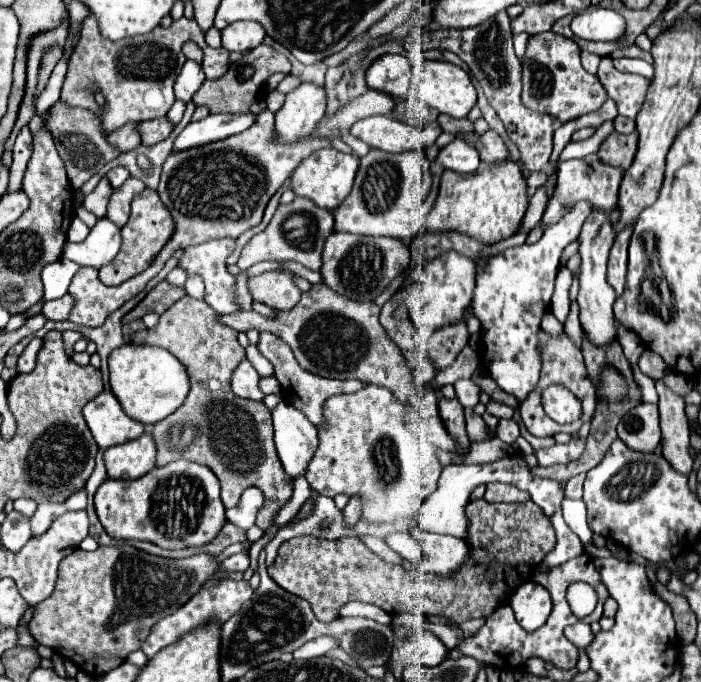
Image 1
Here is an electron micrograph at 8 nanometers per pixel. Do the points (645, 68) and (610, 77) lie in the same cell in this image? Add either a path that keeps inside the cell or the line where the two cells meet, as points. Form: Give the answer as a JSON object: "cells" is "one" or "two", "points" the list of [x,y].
{"cells":"two","points":[[613,60],[614,66],[620,72],[637,74],[640,76],[644,76],[644,78],[651,79]]}

